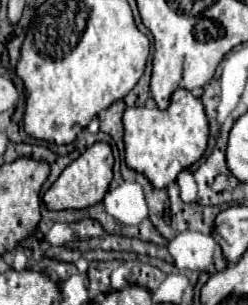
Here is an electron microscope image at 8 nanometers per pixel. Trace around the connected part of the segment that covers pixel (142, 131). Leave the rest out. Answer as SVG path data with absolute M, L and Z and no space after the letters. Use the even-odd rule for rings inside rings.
M177 89L165 111L157 107L127 107L123 113L123 131L127 167L145 175L153 187L167 187L179 171L189 169L205 153L209 123L201 101L191 91Z

